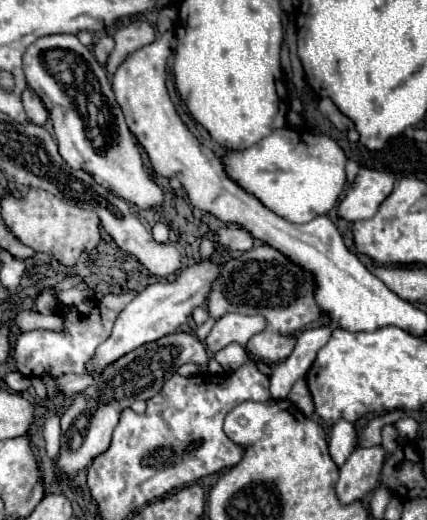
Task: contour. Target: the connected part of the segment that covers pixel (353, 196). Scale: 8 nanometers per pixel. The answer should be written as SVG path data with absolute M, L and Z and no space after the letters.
M360 167L356 181L350 185L336 209L338 217L348 223L370 219L378 211L380 203L390 195L394 183L393 173Z

